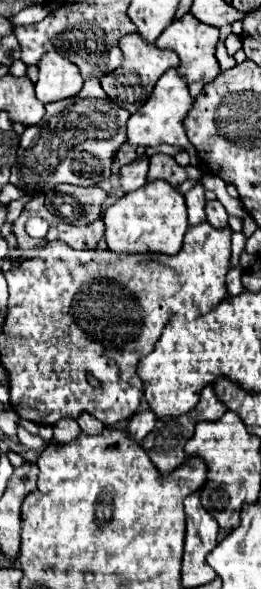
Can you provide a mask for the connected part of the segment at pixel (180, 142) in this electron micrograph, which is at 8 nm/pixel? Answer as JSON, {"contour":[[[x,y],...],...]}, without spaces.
{"contour":[[[172,66],[168,72],[160,76],[160,80],[154,86],[152,96],[148,102],[130,116],[128,120],[128,142],[134,146],[160,146],[160,144],[170,144],[170,146],[180,146],[186,148],[190,155],[190,165],[199,165],[198,153],[186,136],[186,126],[184,118],[190,112],[194,100],[188,90],[188,80],[178,72],[176,66]]]}

